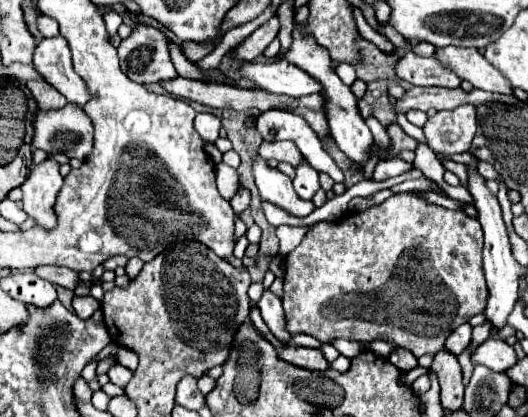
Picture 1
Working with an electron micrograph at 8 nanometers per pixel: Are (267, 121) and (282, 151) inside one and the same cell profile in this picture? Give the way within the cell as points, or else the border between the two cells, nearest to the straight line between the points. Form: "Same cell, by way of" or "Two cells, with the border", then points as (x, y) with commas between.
Two cells, with the border (263, 141), (292, 141), (294, 142), (294, 144), (296, 144), (297, 149), (302, 153), (302, 156), (305, 158), (305, 161)

